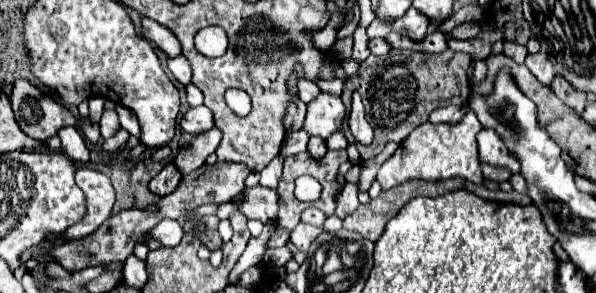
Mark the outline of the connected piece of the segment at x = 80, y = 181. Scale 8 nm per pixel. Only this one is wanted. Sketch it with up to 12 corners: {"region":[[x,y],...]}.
{"region":[[82,166],[76,184],[86,192],[86,218],[50,242],[92,234],[112,214],[116,194],[106,174]]}

